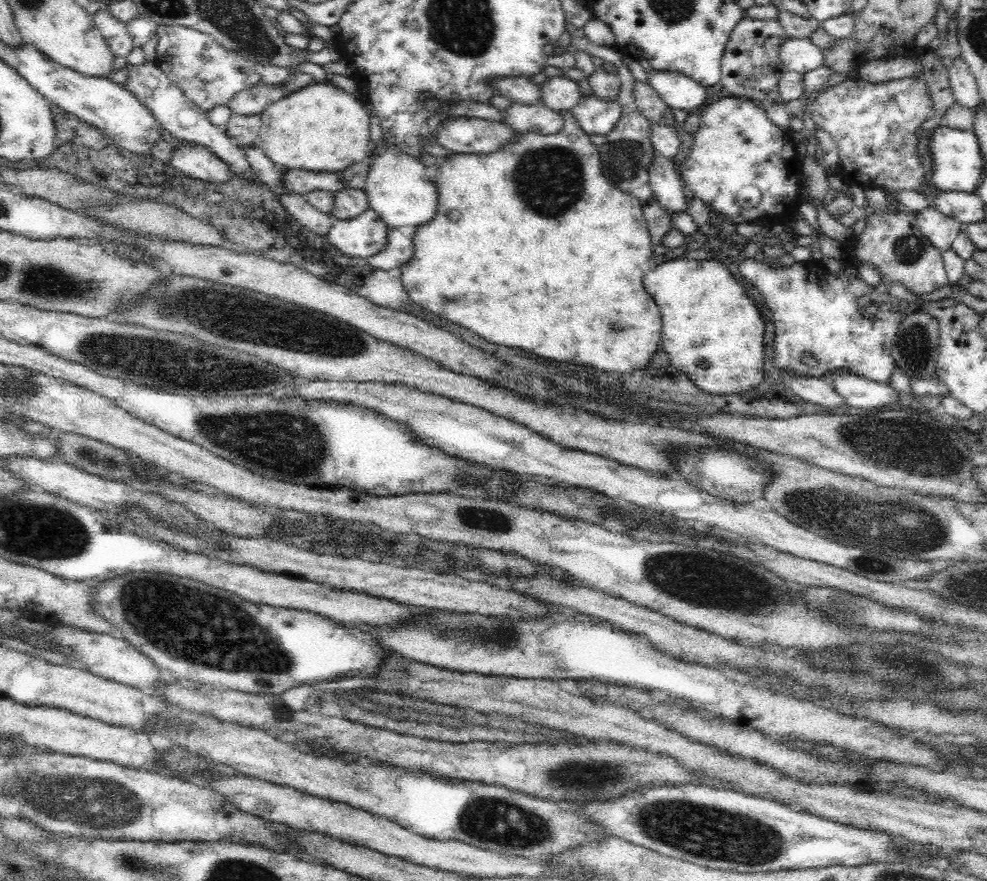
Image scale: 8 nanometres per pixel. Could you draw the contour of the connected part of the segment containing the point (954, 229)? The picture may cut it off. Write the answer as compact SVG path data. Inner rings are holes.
M932 204L928 208L924 208L922 212L916 212L916 222L918 228L922 230L922 234L930 240L930 244L934 248L938 248L940 252L946 252L952 248L956 236L962 232L962 224L958 224L954 218L946 218L944 214L940 214Z

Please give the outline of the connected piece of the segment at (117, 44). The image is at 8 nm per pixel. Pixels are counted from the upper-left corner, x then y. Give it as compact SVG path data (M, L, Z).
M100 10L98 14L94 14L94 20L116 58L126 58L134 50L134 40L130 38L128 26L124 22L112 18L108 10Z

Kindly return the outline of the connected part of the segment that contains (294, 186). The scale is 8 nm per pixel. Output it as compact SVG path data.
M284 170L284 186L292 194L306 196L316 190L324 192L340 192L344 190L344 182L336 172L308 172L308 170Z

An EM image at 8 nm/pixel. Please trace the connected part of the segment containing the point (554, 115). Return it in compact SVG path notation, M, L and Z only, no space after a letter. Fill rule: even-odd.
M512 104L508 110L504 110L502 122L520 134L534 132L550 136L558 134L564 128L562 114L542 104Z

